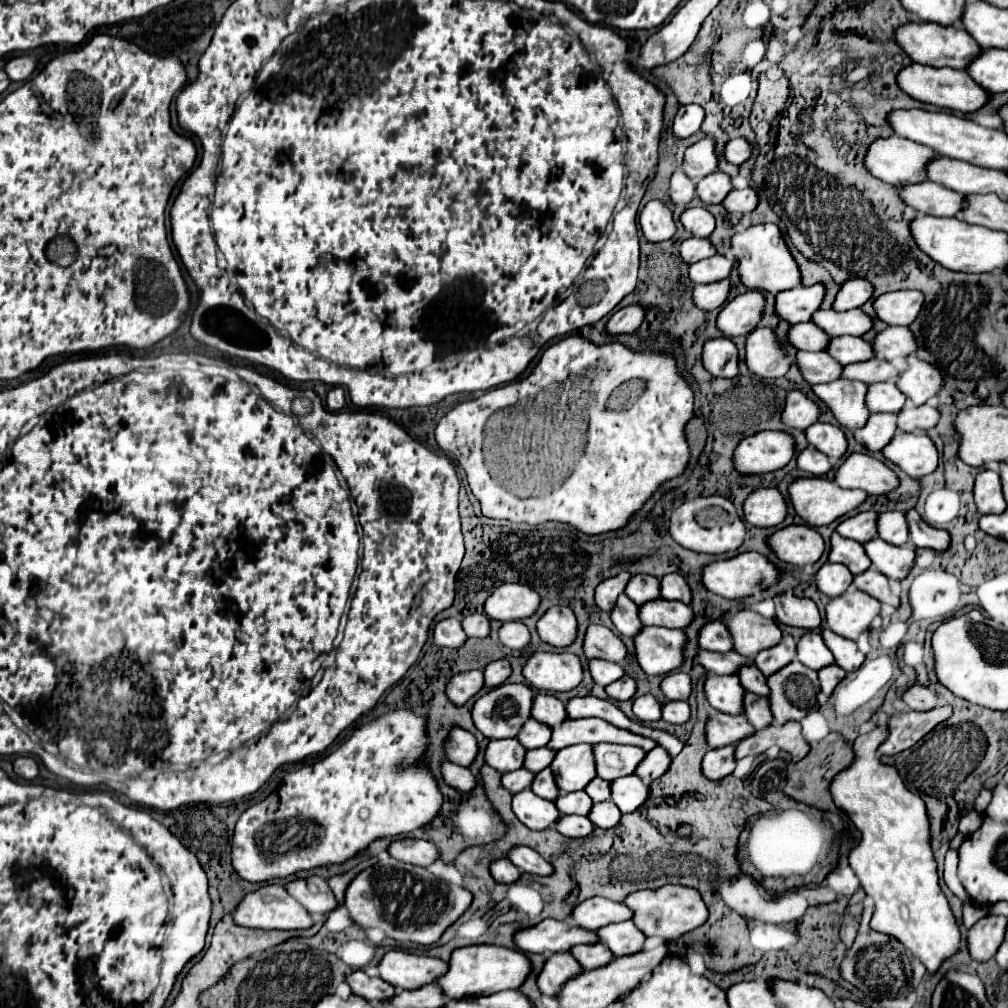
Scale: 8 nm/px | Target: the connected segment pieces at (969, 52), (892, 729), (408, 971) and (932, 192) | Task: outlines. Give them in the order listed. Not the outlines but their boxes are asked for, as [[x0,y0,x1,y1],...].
[[893,20,981,70],[877,706,951,756],[377,948,445,990],[899,180,963,216]]

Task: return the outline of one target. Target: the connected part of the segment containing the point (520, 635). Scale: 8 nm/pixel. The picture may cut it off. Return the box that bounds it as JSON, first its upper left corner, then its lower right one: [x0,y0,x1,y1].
[499,622,529,650]

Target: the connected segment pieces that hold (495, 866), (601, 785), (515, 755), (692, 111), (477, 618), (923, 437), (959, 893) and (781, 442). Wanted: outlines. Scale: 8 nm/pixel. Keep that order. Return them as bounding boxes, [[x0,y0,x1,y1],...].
[[489,858,519,884],[585,778,611,802],[485,738,525,772],[673,104,703,138],[461,614,489,638],[881,432,937,478],[943,850,967,900],[733,432,793,476]]

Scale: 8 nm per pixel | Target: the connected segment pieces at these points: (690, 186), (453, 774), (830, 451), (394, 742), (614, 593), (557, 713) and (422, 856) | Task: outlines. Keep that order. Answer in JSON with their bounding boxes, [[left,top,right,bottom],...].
[[669,170,695,204],[441,760,475,792],[805,422,847,458],[231,710,443,882],[595,572,631,612],[531,694,567,726],[387,838,439,866]]

